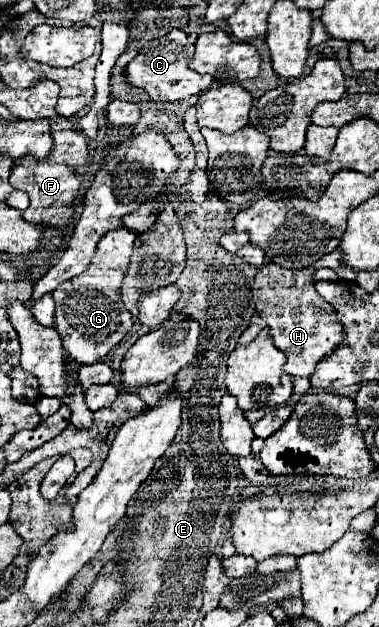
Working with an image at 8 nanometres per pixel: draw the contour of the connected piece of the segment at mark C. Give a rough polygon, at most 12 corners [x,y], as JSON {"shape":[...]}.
{"shape":[[171,30],[129,62],[127,80],[155,102],[211,88],[189,68],[195,46]]}

